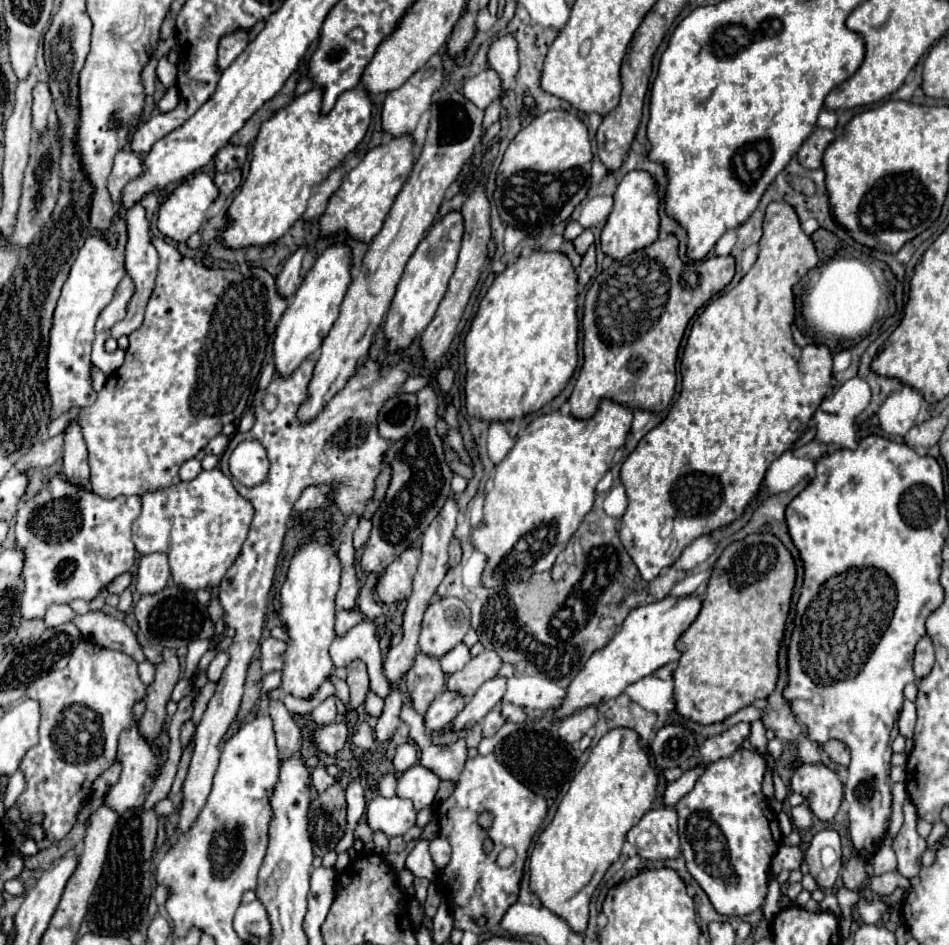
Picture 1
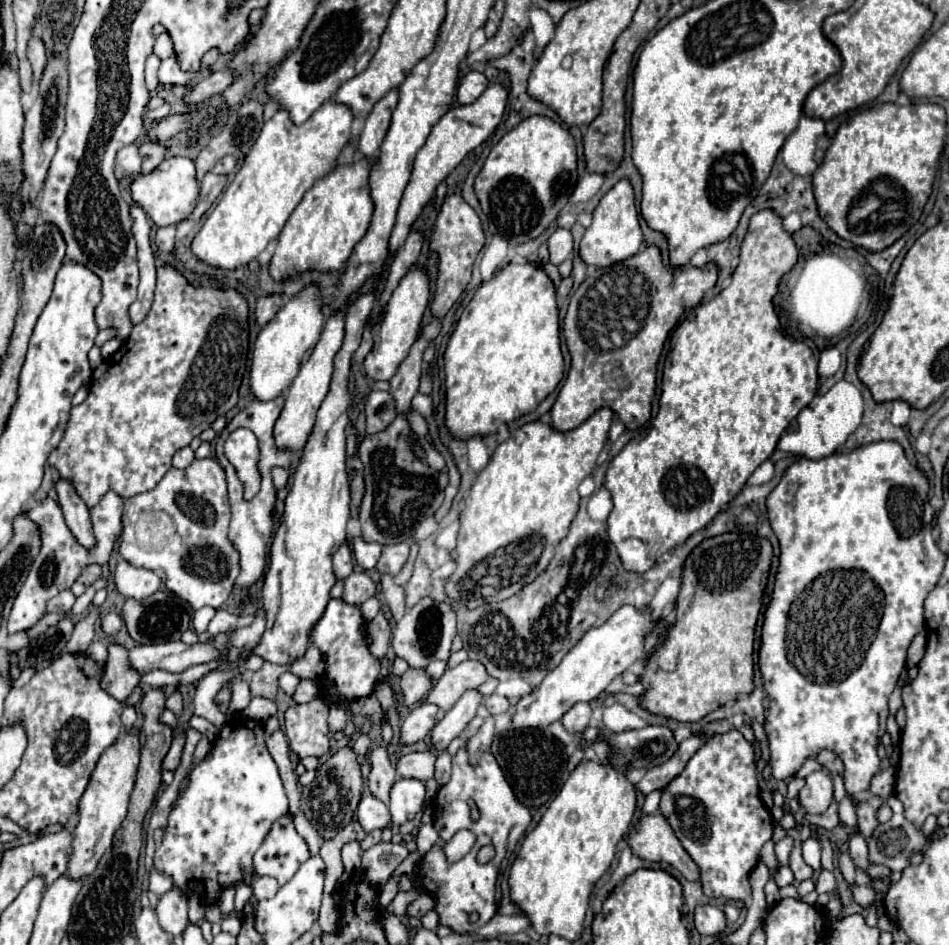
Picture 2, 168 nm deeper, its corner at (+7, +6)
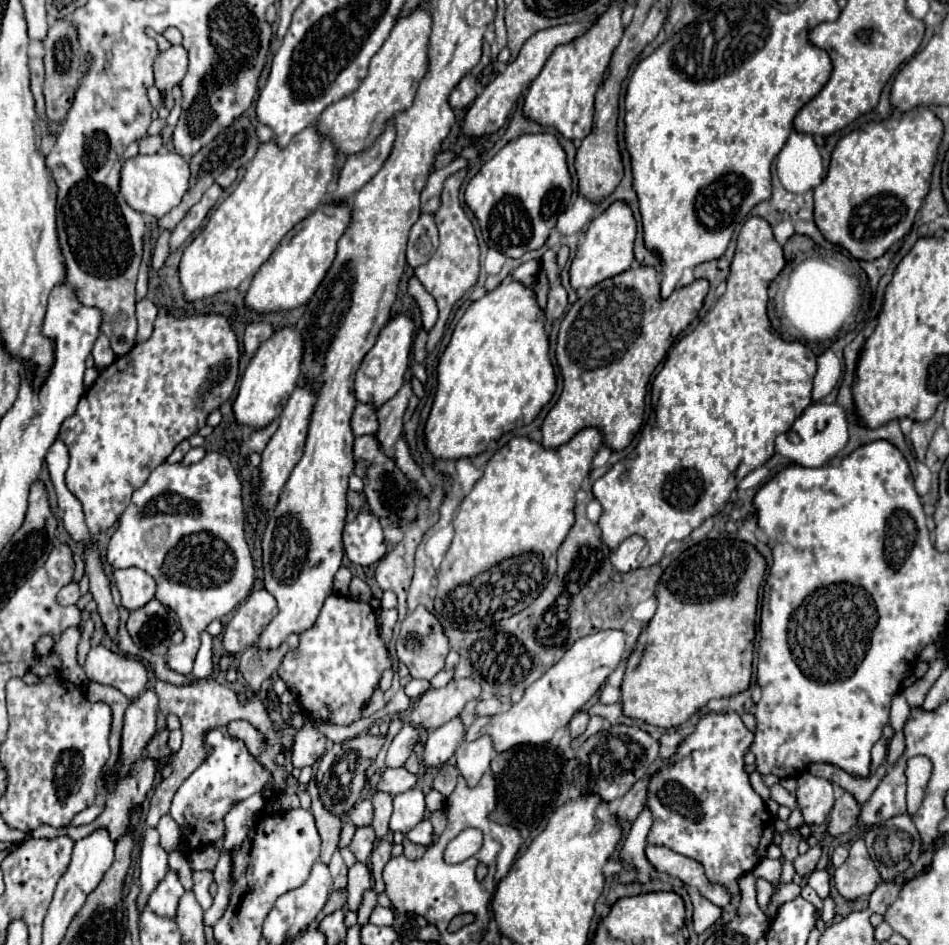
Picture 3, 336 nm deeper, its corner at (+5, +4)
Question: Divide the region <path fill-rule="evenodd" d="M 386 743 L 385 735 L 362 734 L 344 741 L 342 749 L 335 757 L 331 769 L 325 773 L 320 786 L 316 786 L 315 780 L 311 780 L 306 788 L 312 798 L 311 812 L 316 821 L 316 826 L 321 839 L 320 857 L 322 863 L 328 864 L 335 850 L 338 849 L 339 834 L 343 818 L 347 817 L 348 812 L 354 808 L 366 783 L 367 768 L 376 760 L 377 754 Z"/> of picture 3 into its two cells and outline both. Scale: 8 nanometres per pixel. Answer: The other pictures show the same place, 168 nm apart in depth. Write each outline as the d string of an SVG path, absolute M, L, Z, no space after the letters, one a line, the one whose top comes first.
M362 734L349 741L344 741L331 769L325 773L320 786L318 786L324 809L328 809L328 812L339 818L347 817L348 812L351 812L357 800L362 798L361 794L367 786L365 772L376 760L377 754L381 751L384 743L386 743L386 737L381 734Z
M311 780L305 789L308 790L312 798L310 810L315 817L318 833L322 841L319 860L324 864L328 864L333 853L338 849L339 834L344 819L331 814L328 809L324 809L315 780Z

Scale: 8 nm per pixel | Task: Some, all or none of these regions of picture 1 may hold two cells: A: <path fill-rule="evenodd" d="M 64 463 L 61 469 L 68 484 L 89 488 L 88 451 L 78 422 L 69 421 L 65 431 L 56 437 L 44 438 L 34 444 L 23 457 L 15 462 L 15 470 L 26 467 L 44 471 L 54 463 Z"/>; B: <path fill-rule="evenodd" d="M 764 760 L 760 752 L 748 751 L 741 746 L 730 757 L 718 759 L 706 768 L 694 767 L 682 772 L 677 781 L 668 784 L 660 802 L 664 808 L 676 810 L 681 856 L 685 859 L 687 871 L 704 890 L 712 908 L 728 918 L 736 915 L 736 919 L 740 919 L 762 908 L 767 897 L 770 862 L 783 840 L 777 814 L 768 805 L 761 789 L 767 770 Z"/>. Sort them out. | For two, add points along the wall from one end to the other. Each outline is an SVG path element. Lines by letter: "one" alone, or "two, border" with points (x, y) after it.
A: two, border (64, 431), (64, 450), (61, 461)
B: two, border (704, 768), (692, 787), (675, 803), (675, 807)

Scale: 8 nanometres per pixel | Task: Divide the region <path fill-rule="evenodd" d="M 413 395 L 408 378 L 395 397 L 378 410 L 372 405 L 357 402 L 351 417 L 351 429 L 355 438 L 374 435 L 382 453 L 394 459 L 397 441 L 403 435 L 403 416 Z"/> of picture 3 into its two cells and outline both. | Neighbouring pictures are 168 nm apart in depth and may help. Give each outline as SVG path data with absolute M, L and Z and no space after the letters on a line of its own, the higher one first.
M408 378L395 397L389 399L380 409L376 410L379 429L374 436L378 441L379 449L391 459L395 458L397 441L403 435L403 416L409 399L413 395Z
M357 402L351 417L351 429L355 438L375 435L379 429L376 409L372 405Z

